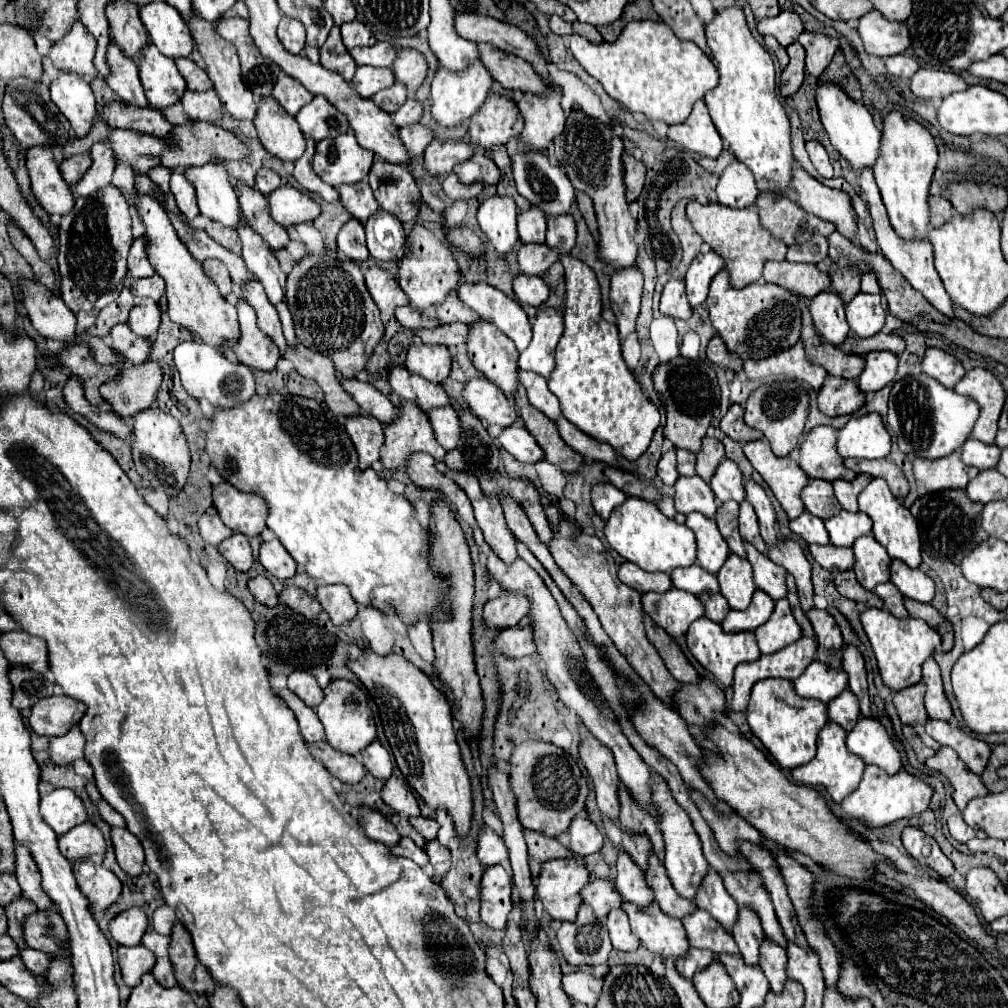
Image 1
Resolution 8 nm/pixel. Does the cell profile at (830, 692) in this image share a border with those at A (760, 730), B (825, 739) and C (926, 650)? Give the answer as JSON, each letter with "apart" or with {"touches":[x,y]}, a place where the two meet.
{"A":{"touches":[806,697]},"B":"apart","C":"apart"}

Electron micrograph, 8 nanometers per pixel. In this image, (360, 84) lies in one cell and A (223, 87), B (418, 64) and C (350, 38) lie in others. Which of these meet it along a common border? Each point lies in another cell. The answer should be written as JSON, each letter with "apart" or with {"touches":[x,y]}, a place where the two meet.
{"A":"apart","B":{"touches":[393,73]},"C":"apart"}

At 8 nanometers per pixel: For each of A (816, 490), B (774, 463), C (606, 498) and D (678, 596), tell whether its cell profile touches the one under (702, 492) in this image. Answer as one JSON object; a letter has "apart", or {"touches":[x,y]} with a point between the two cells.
{"A":"apart","B":"apart","C":"apart","D":"apart"}

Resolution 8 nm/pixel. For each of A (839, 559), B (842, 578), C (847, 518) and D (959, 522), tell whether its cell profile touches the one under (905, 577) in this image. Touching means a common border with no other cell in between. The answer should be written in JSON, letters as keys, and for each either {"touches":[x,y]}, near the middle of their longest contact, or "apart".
{"A":"apart","B":"apart","C":"apart","D":"apart"}

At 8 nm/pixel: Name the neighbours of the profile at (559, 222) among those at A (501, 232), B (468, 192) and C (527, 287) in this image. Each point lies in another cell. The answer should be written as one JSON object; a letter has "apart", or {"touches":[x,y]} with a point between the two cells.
{"A":"apart","B":"apart","C":"apart"}

